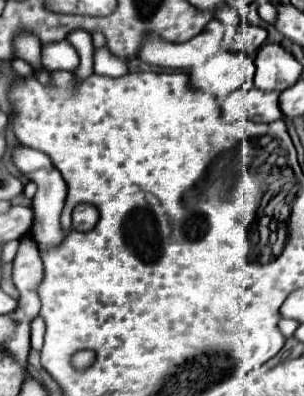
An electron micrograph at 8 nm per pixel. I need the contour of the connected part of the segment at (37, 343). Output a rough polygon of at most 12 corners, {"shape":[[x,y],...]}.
{"shape":[[37,317],[31,323],[31,347],[41,351],[45,321]]}

